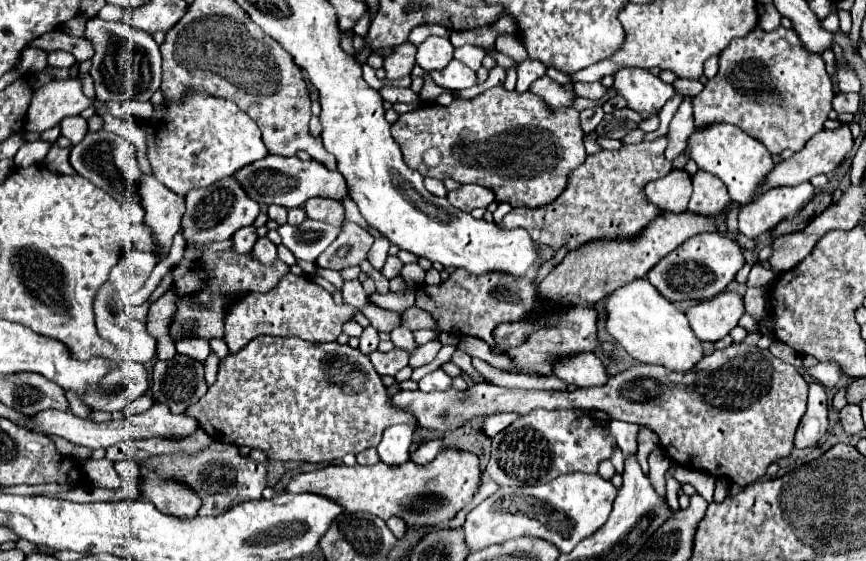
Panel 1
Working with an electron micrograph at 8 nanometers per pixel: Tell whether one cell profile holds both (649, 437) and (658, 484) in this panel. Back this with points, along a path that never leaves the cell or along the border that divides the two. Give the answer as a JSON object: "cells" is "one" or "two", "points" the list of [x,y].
{"cells":"two","points":[[649,477],[648,456],[650,455],[650,452],[652,452],[652,450],[660,448]]}

